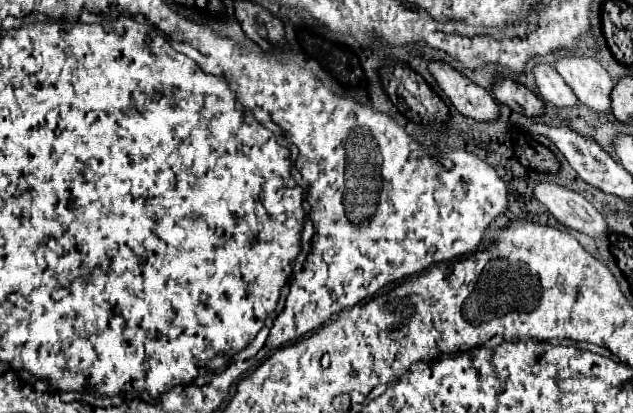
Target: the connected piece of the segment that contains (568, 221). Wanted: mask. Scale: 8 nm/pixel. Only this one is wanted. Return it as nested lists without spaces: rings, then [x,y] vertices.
[[[536,181],[534,197],[566,227],[582,231],[590,237],[608,233],[602,213],[598,213],[588,199],[568,187],[550,181]]]

